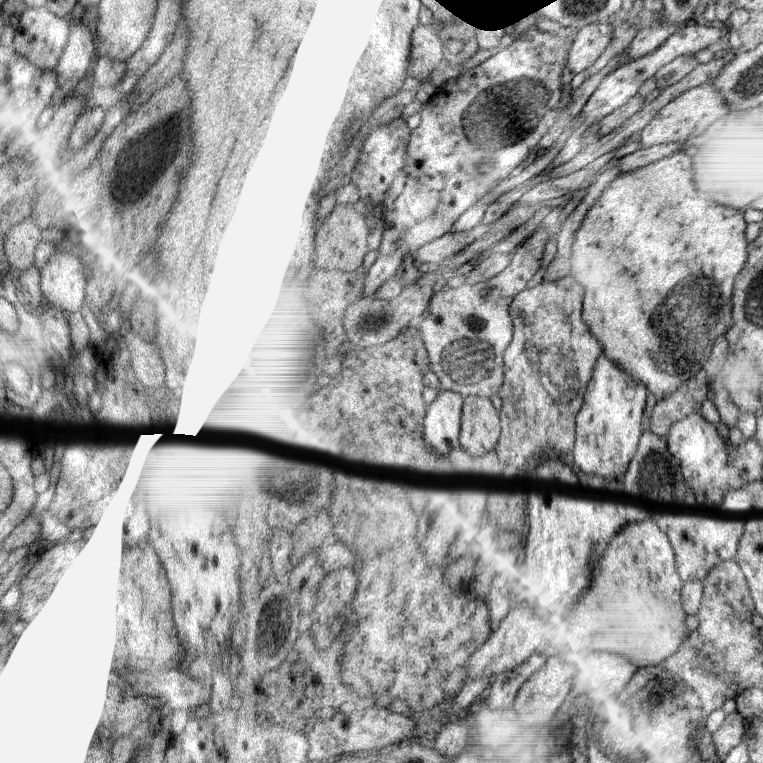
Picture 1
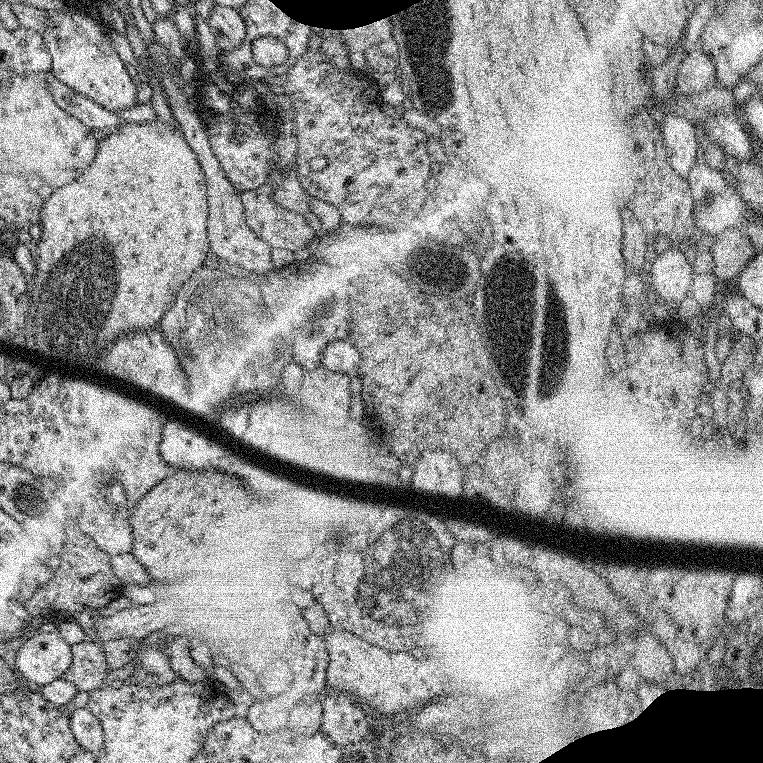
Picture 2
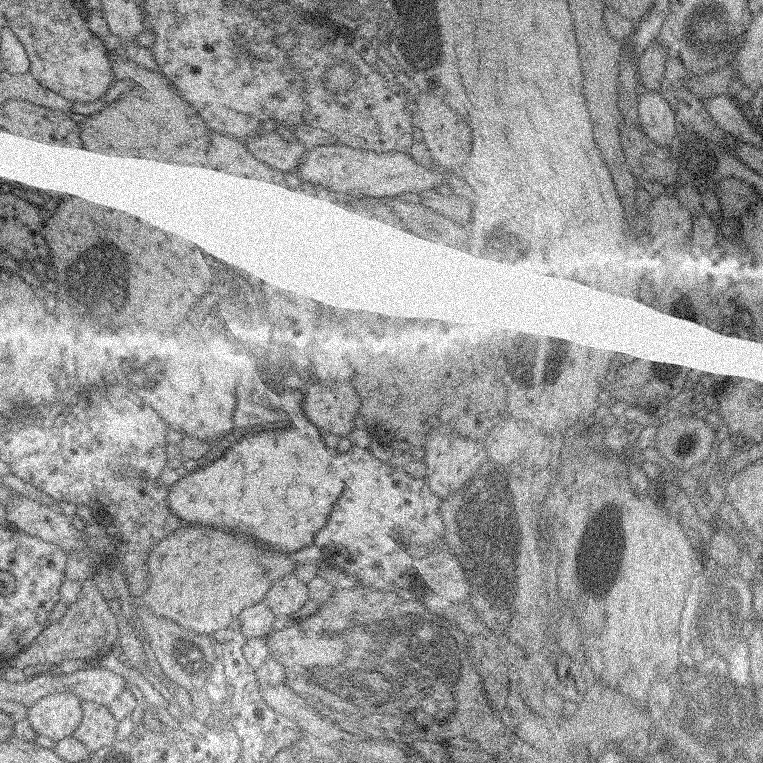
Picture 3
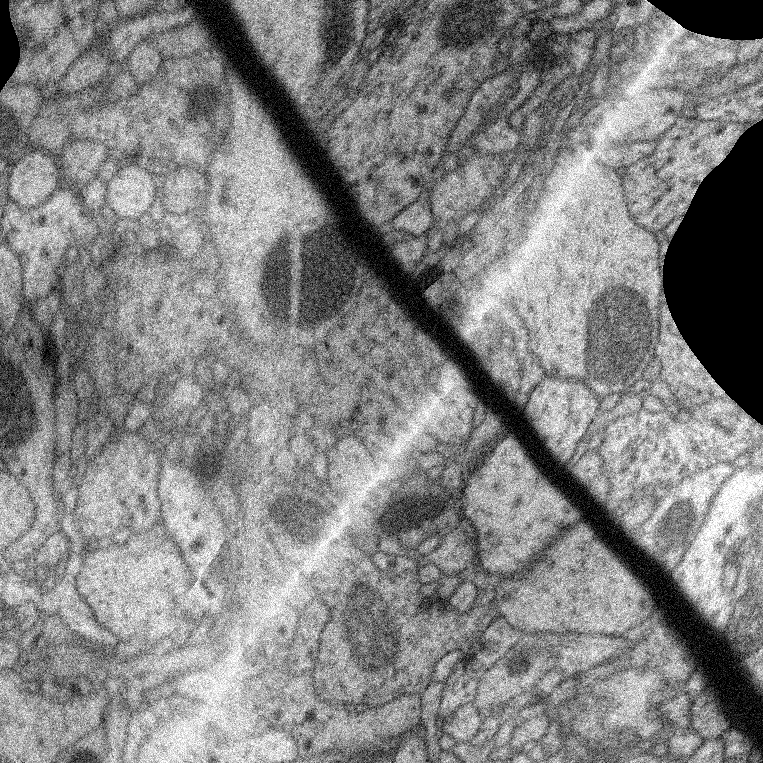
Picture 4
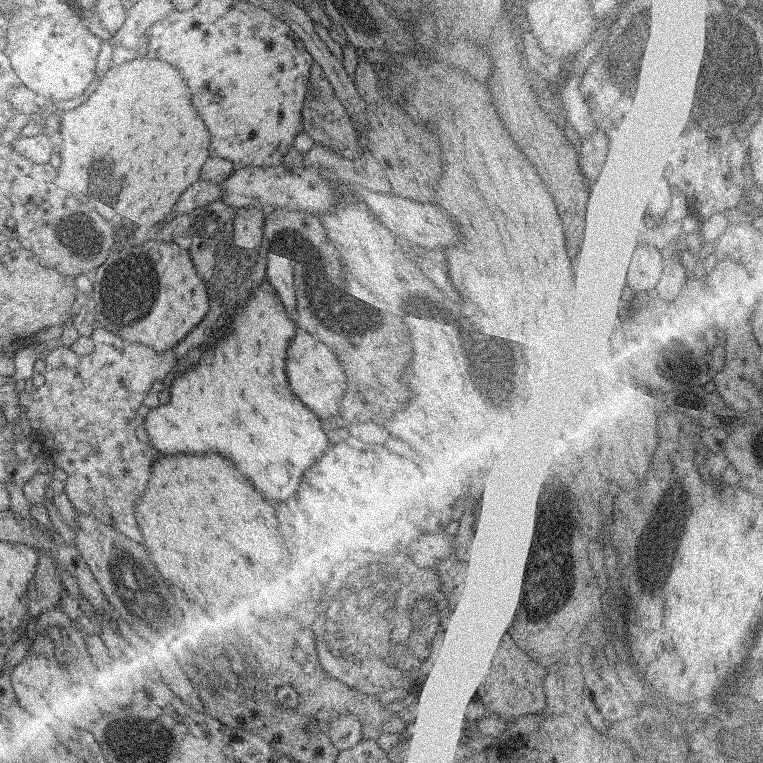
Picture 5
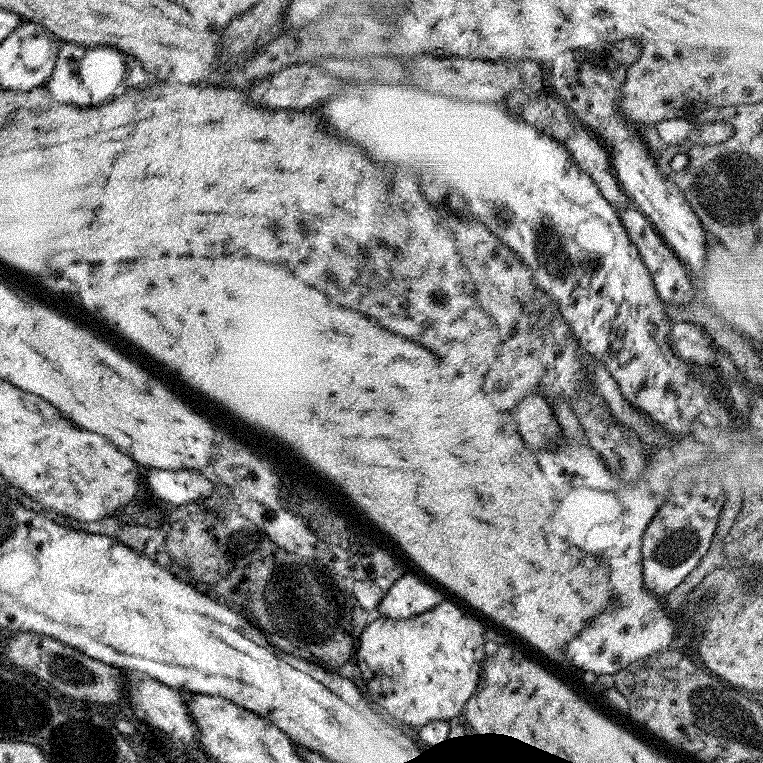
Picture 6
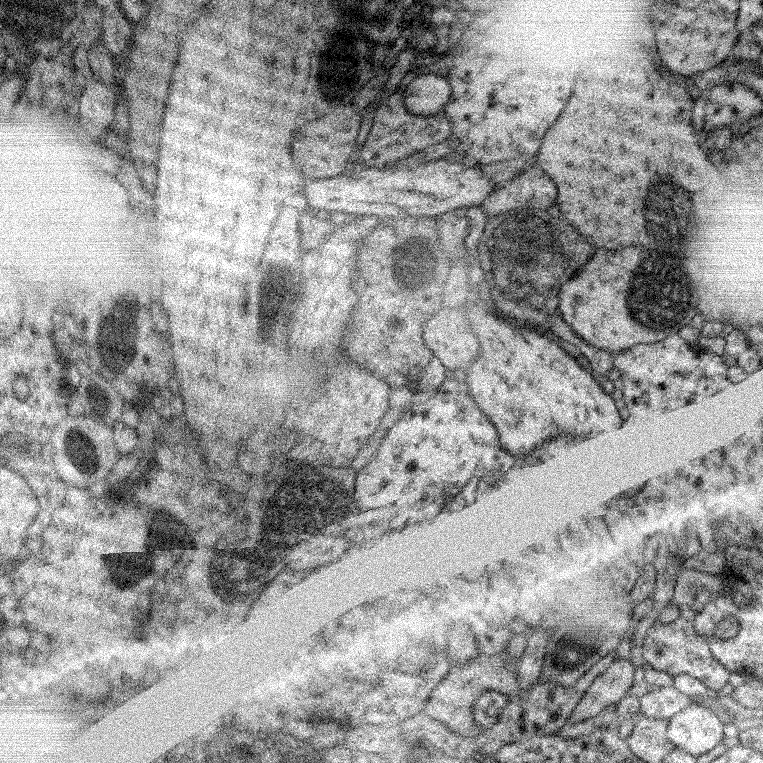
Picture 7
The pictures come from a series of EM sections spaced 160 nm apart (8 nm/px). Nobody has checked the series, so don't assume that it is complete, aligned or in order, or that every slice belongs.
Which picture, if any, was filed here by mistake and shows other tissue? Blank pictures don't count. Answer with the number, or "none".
6

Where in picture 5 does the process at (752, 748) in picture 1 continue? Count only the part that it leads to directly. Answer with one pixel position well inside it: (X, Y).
(41, 685)

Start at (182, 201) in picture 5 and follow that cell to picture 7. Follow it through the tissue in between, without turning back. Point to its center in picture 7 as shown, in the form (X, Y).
(531, 191)

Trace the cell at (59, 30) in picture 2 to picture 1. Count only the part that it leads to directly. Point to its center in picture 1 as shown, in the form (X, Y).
(685, 117)

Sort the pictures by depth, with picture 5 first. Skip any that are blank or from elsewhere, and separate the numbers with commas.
5, 7, 3, 2, 4, 1

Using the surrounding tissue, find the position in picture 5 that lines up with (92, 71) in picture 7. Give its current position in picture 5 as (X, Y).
(607, 138)

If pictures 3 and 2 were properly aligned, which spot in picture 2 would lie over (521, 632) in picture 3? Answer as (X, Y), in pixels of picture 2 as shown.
(530, 569)

